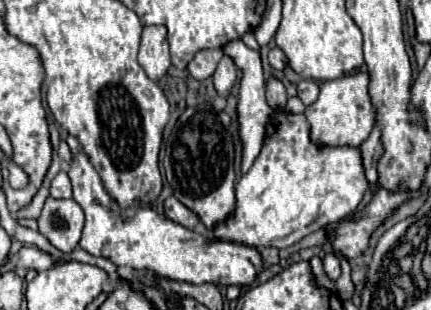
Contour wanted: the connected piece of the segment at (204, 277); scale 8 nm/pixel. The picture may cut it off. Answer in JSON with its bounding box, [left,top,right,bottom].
[69,152,263,286]

